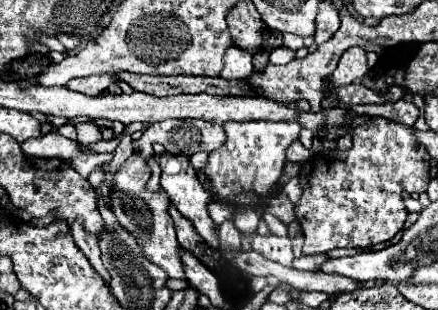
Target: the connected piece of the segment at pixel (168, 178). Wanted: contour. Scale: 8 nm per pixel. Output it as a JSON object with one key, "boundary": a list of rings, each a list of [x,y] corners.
{"boundary":[[[165,152],[165,154],[161,154],[161,158],[159,158],[159,166],[161,166],[161,186],[163,186],[163,190],[167,192],[167,196],[171,198],[173,206],[175,206],[185,218],[189,218],[189,220],[193,222],[195,230],[201,234],[201,238],[203,238],[209,246],[217,248],[217,246],[219,246],[217,226],[213,224],[213,220],[211,220],[209,214],[207,214],[209,192],[207,192],[207,190],[203,188],[203,184],[199,182],[197,172],[195,172],[195,168],[193,168],[191,162],[189,162],[189,156],[187,156],[187,154],[177,154],[177,156],[173,156],[173,154]]]}

